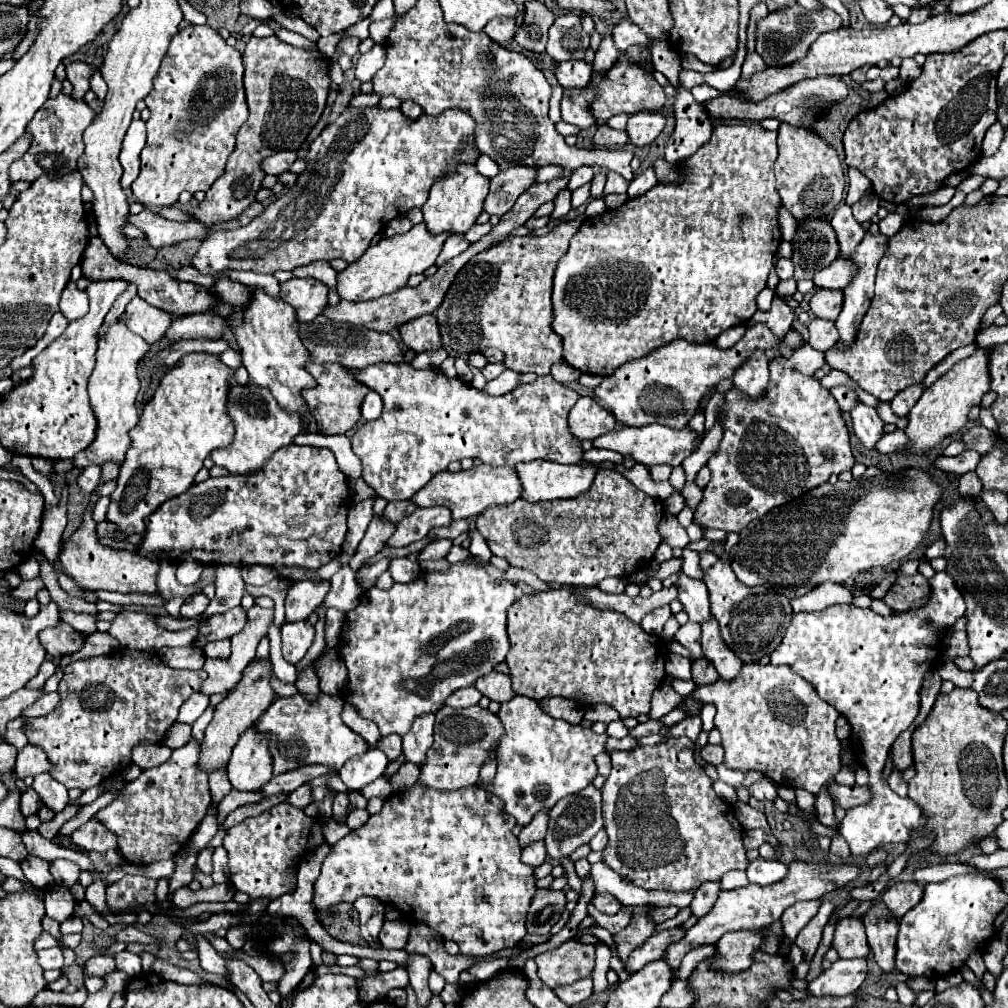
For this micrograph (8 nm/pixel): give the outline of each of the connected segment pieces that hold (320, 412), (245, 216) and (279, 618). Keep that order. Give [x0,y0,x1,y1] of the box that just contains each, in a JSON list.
[[303,360,369,434],[237,202,263,226],[245,577,291,629]]

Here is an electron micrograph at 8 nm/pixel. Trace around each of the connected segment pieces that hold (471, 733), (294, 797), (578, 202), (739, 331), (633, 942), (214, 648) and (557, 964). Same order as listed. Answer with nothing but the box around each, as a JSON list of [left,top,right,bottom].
[[419,706,503,790],[288,783,313,809],[571,184,589,208],[715,326,745,348],[613,906,655,960],[203,640,229,658],[535,940,595,988]]

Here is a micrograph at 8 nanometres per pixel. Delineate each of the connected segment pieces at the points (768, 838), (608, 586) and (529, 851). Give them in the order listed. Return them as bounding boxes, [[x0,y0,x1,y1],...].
[[743,829,779,851],[599,578,627,594],[521,842,547,868]]

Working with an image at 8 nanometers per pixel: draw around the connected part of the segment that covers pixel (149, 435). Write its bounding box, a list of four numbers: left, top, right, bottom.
[107,354,235,540]

